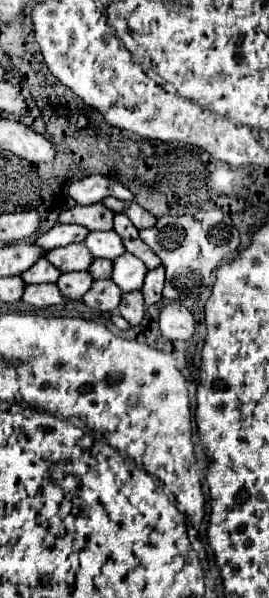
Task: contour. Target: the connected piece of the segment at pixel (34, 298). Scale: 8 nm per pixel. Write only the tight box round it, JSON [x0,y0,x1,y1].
[23,283,65,307]

